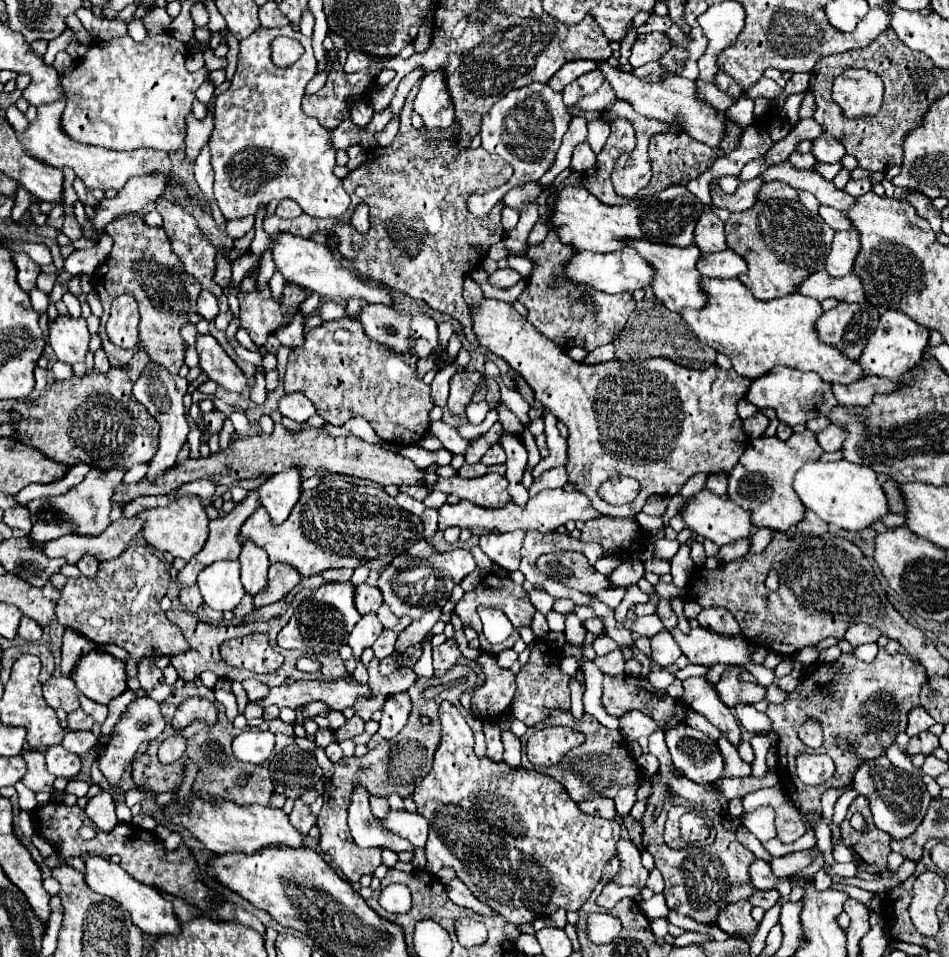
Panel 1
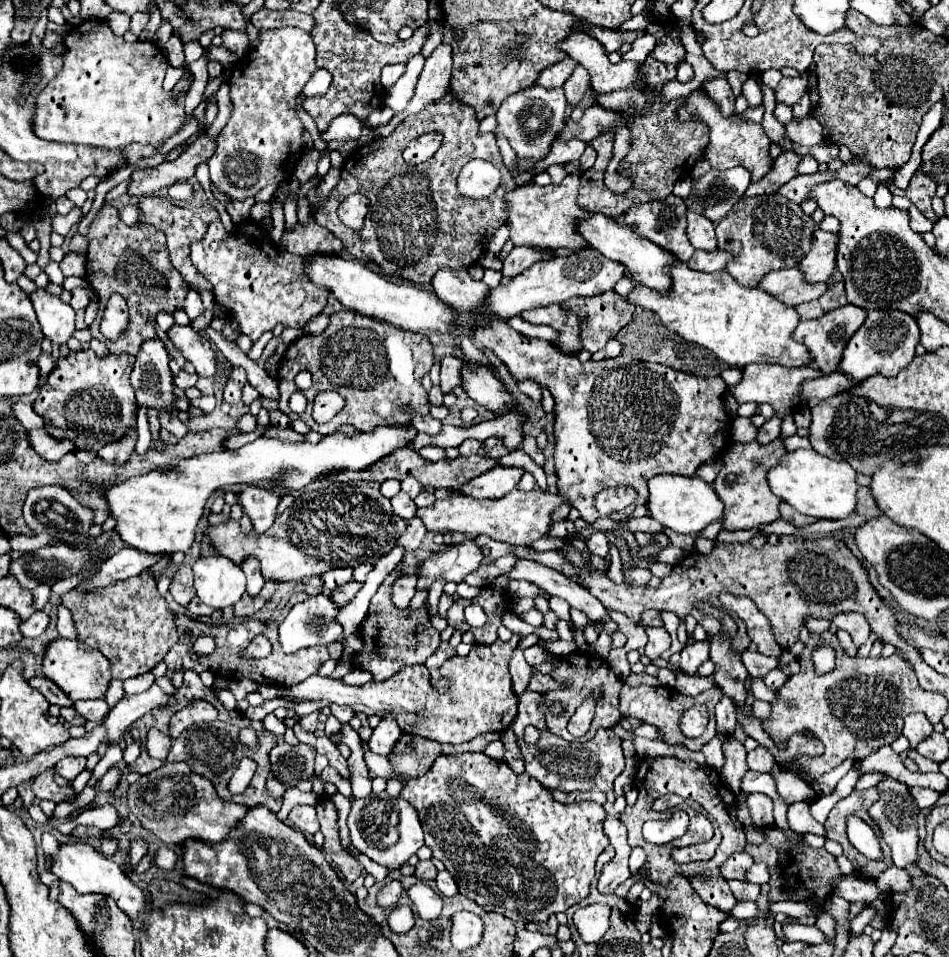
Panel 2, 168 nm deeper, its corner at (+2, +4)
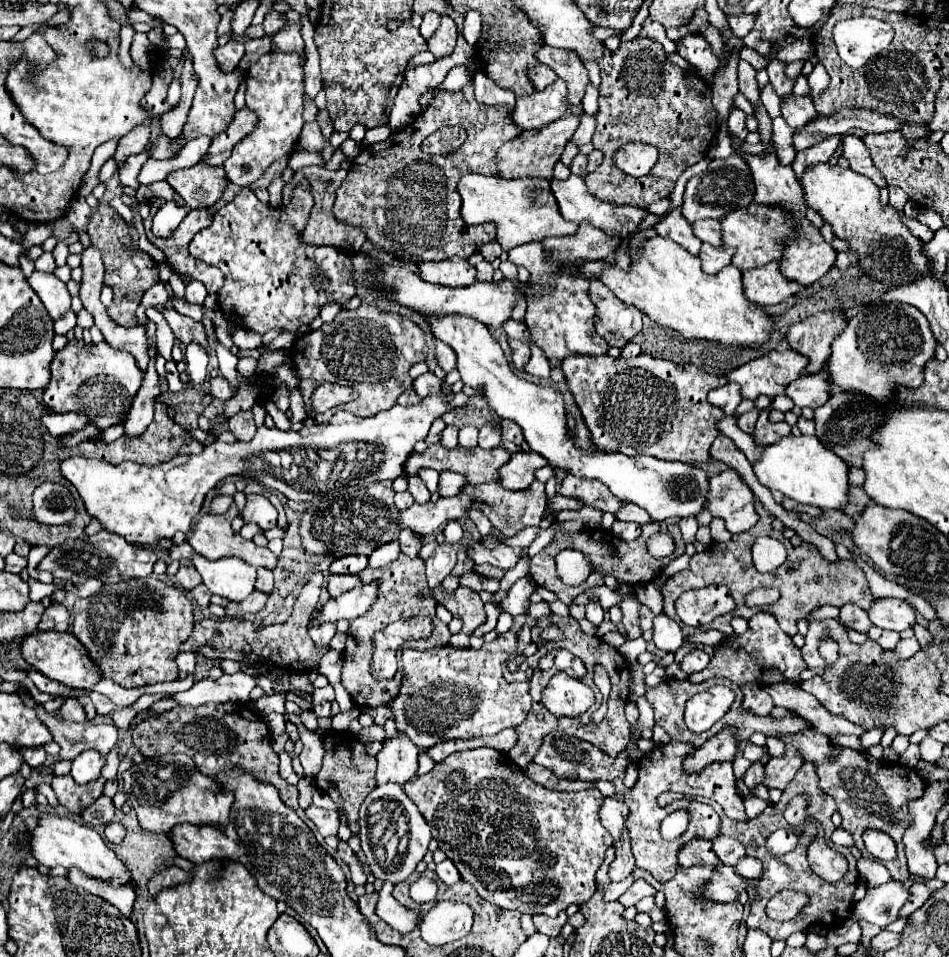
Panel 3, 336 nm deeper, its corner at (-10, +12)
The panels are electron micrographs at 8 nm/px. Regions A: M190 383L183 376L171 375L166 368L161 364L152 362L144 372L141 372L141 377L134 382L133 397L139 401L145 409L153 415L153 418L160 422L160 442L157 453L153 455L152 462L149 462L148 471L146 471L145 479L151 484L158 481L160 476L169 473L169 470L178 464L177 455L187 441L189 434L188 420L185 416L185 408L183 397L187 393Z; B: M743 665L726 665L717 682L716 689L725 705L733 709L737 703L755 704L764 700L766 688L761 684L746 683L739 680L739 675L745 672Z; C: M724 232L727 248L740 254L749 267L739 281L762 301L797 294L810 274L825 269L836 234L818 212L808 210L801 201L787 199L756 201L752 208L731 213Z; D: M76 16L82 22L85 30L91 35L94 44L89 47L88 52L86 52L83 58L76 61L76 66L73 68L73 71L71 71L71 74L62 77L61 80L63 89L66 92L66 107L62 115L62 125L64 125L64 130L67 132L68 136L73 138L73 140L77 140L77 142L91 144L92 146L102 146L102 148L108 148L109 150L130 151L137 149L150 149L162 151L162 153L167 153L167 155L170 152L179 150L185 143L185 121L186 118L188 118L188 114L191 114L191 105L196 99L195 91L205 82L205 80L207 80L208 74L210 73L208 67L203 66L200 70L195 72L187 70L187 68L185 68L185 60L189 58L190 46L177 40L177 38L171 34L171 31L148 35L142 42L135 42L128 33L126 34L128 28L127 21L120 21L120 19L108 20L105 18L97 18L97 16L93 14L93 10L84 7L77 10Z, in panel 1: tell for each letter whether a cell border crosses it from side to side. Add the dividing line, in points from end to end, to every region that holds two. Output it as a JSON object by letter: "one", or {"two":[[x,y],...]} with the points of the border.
{"A":"one","B":"one","C":"one","D":{"two":[[126,34],[113,39],[94,42]]}}

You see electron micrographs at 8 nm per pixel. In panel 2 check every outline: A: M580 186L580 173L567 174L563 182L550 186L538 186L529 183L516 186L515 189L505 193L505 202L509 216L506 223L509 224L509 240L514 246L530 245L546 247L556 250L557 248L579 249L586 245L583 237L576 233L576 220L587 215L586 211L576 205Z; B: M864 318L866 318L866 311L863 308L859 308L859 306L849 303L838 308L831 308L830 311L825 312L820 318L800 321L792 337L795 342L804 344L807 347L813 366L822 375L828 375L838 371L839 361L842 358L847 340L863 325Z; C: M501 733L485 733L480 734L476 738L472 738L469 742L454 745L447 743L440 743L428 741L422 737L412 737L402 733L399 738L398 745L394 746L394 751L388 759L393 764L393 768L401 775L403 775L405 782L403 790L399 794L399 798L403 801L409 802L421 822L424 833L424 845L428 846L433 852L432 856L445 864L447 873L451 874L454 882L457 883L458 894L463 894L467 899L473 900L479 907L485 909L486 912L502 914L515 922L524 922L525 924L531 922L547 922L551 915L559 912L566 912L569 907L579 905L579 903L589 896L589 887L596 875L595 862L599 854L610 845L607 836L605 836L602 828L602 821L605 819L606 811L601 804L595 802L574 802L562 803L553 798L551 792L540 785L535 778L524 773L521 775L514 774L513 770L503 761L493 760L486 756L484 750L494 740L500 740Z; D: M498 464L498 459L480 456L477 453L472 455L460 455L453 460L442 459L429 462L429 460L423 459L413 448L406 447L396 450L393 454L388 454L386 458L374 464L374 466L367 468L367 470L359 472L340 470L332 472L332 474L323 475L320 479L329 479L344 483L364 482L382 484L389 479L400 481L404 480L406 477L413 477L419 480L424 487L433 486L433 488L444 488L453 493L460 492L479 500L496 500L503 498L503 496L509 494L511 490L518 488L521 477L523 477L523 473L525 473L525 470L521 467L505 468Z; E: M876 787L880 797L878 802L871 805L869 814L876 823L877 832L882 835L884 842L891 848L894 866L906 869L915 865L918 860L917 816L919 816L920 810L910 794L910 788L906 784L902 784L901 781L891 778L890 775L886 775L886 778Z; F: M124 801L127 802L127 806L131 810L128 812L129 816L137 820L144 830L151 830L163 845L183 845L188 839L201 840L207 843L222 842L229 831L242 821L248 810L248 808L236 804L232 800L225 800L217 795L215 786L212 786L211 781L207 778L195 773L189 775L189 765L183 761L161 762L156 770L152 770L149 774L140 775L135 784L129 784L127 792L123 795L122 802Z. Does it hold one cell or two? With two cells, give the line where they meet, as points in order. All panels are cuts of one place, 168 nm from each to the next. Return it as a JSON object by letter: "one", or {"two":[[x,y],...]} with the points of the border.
{"A":"one","B":"one","C":{"two":[[483,753],[467,751],[459,754],[441,754],[425,772],[405,781]]},"D":{"two":[[497,465],[470,479],[459,491]]},"E":"one","F":"one"}

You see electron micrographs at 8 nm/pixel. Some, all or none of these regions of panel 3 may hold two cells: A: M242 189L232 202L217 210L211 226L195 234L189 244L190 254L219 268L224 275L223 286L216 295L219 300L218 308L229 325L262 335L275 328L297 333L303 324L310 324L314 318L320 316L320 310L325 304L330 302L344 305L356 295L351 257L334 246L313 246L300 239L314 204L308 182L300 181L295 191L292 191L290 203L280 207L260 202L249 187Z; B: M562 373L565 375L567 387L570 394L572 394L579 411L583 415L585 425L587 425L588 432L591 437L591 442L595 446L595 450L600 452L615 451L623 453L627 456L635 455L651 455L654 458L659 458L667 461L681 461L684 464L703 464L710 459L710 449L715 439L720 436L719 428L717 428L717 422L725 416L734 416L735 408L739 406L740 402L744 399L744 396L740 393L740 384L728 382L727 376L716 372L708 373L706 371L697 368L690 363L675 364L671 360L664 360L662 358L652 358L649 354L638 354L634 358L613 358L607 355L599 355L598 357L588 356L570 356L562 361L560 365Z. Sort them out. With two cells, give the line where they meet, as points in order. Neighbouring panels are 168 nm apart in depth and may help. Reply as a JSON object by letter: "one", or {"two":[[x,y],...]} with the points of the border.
{"A":"one","B":{"two":[[728,383],[715,387],[706,398],[726,414]]}}

